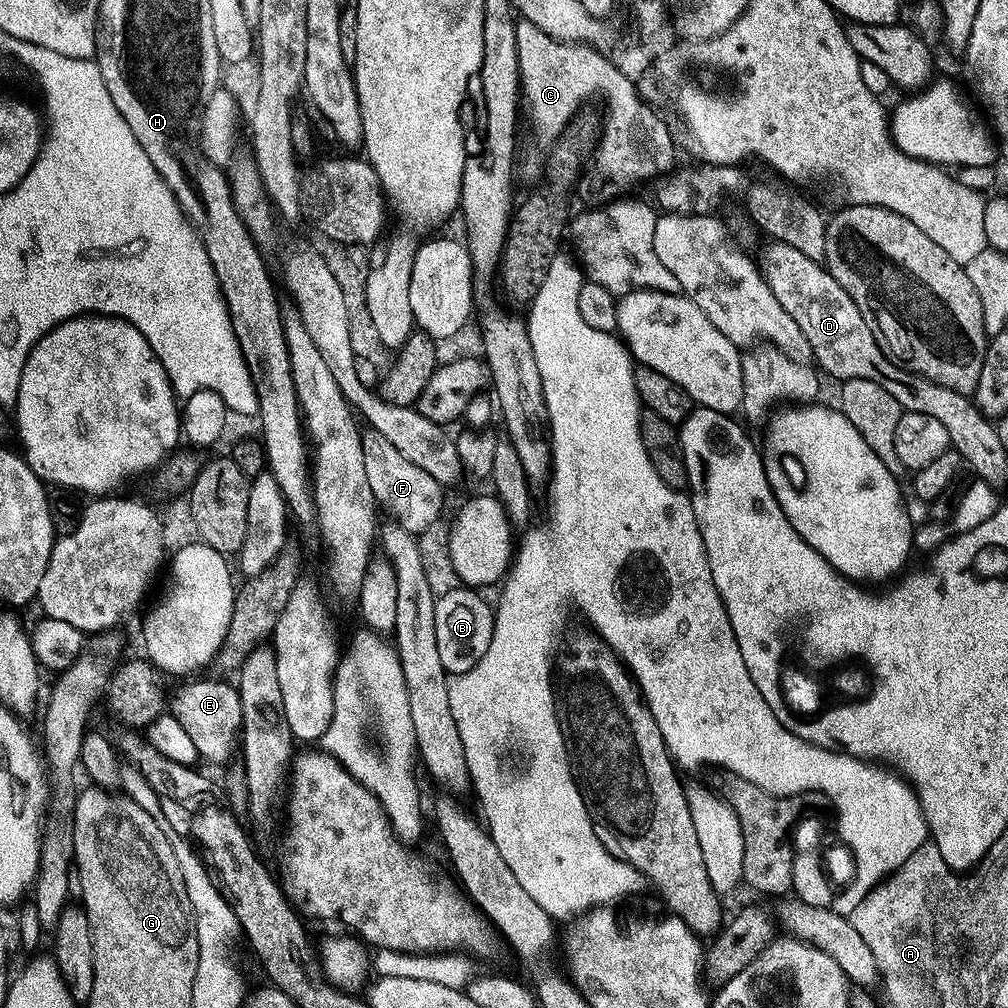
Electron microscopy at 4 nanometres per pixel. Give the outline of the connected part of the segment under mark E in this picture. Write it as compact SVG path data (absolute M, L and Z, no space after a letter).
M198 680L184 685L168 700L168 712L182 725L194 748L198 750L203 761L222 764L232 754L237 753L240 744L242 724L242 704L240 692L233 683L220 680Z

